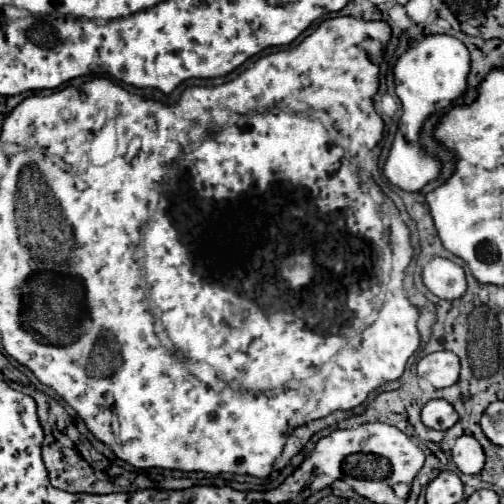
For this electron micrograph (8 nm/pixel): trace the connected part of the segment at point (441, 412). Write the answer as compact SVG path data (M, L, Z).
M431 400L423 406L421 418L433 430L449 430L459 420L459 414L447 400Z

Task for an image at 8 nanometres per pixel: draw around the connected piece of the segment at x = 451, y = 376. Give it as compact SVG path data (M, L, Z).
M449 350L433 352L433 354L425 356L417 366L417 374L421 378L429 380L435 388L453 386L459 378L459 370L461 370L459 358Z

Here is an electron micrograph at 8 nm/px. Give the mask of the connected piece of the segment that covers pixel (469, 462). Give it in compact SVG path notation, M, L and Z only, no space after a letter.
M461 436L451 448L453 462L463 474L479 474L485 466L485 452L473 436Z

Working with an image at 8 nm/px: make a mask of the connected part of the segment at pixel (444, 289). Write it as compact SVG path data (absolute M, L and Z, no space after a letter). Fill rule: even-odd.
M439 256L423 268L423 282L435 296L443 300L457 300L467 292L465 270L459 264Z

